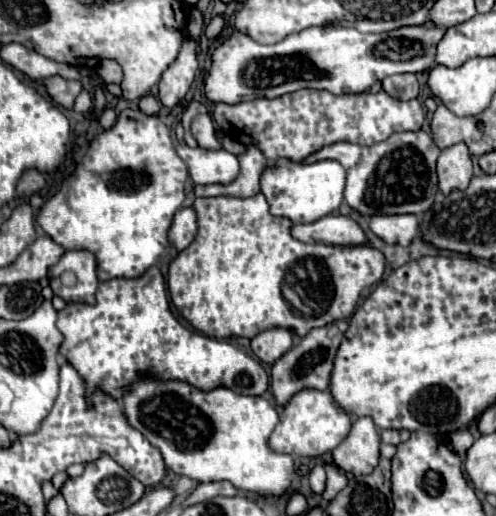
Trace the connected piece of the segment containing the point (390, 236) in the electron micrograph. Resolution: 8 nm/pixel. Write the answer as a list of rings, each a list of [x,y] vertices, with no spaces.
[[[375,214],[375,218],[369,218],[369,226],[387,244],[409,246],[417,234],[417,216],[415,214],[393,214],[393,216]]]

